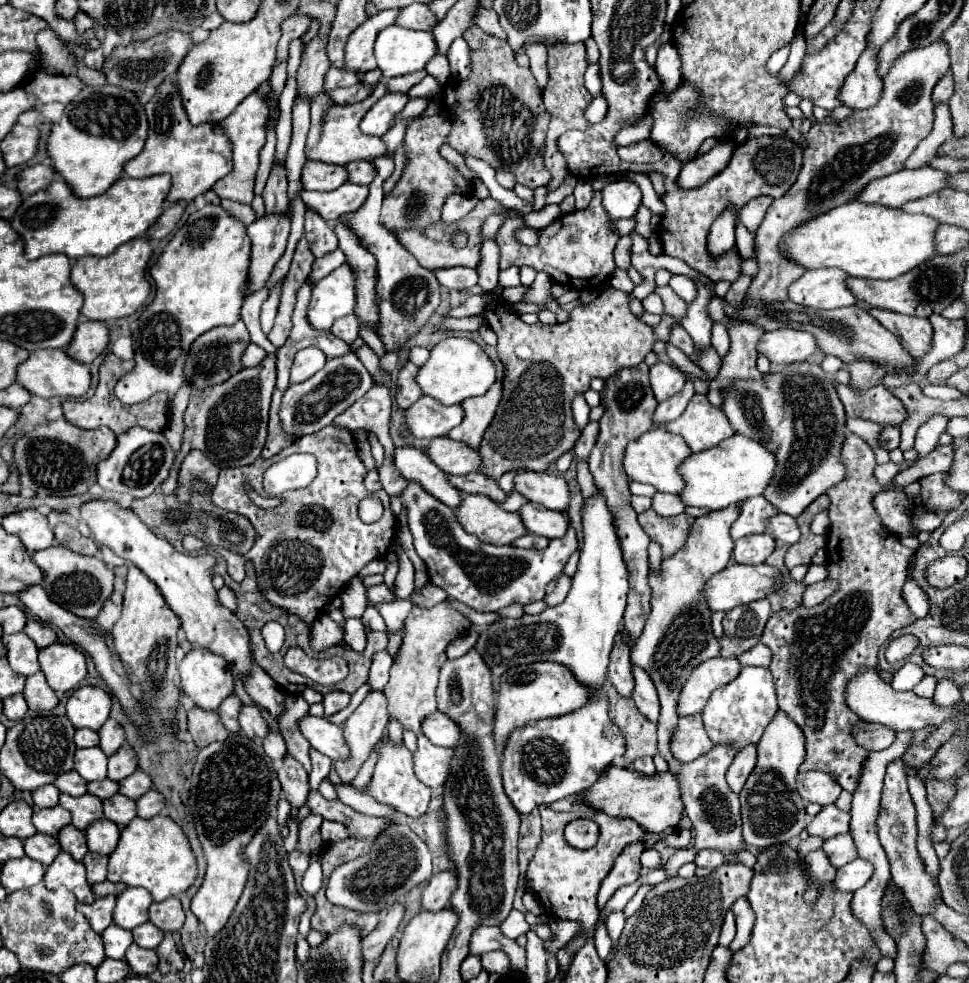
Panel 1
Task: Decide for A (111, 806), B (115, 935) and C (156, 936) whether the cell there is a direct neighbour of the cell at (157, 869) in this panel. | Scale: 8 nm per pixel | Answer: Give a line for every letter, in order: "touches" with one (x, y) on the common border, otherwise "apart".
A: touches (128, 823)
B: apart
C: apart

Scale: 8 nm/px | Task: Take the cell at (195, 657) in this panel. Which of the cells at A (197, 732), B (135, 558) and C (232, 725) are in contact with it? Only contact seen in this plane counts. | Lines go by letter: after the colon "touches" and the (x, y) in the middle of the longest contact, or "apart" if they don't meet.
A: touches (205, 708)
B: touches (218, 655)
C: touches (222, 701)

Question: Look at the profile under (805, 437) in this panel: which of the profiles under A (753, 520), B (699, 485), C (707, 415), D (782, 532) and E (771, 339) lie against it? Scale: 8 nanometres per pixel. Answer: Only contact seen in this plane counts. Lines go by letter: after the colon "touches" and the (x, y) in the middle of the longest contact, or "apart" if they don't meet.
A: touches (770, 503)
B: touches (767, 450)
C: touches (728, 420)
D: touches (787, 515)
E: touches (791, 363)

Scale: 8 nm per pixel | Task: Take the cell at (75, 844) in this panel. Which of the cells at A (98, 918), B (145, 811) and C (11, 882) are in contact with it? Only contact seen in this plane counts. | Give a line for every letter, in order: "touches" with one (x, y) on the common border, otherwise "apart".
A: apart
B: apart
C: apart

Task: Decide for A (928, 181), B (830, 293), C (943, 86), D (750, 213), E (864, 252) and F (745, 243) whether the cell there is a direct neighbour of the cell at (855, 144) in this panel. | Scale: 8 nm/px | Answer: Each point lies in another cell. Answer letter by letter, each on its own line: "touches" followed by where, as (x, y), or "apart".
A: touches (875, 179)
B: touches (792, 282)
C: touches (935, 87)
D: touches (764, 216)
E: touches (795, 227)
F: touches (753, 245)

